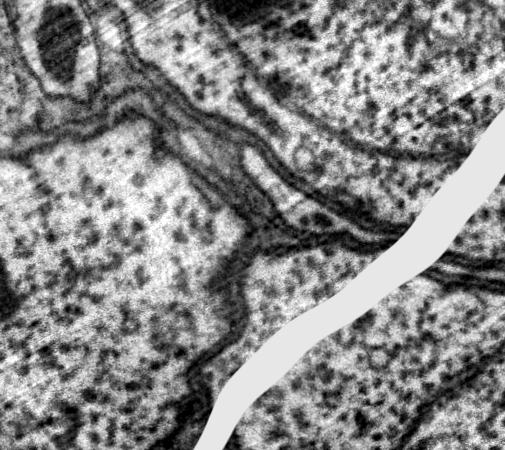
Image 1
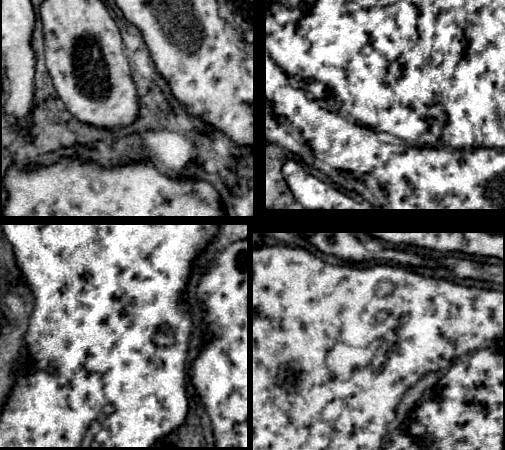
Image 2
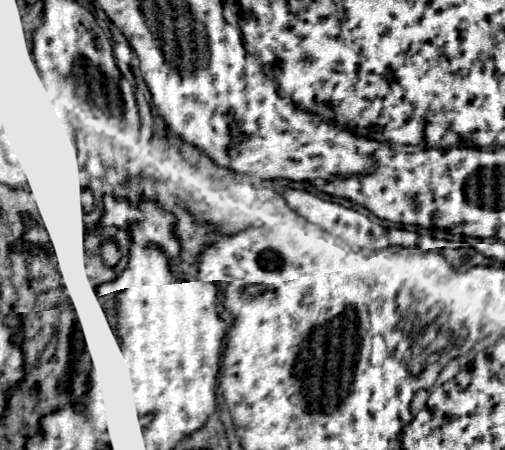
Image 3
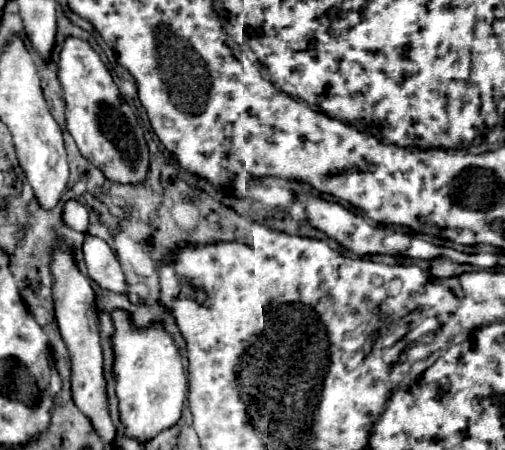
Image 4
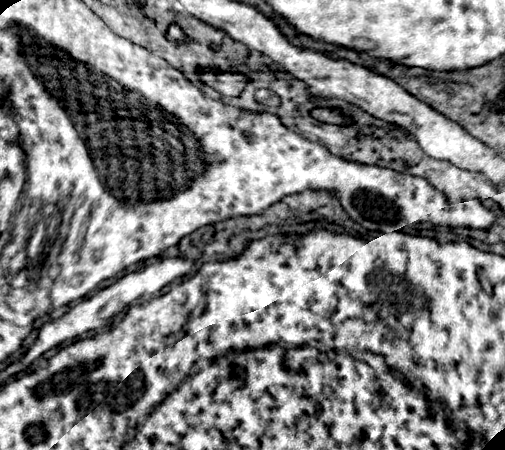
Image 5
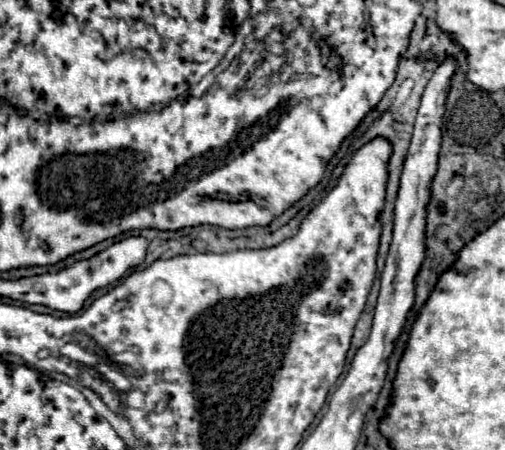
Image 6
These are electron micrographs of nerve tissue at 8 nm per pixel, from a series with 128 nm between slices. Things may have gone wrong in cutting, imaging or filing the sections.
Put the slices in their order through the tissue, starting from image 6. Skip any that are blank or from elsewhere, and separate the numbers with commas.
6, 5, 4, 3, 2, 1

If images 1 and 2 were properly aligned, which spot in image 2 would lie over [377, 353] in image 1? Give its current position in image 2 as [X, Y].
[355, 347]

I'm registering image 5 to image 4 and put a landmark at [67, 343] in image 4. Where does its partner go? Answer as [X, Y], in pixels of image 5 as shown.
[309, 39]

